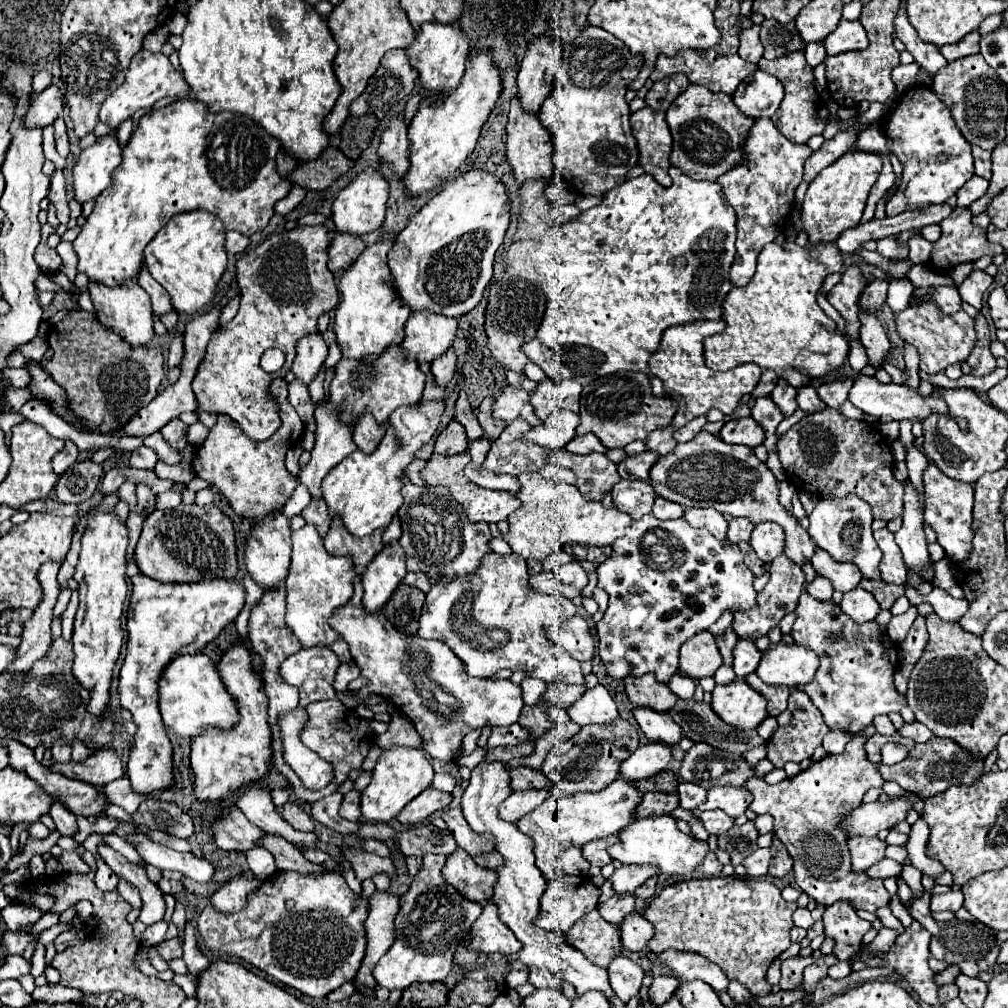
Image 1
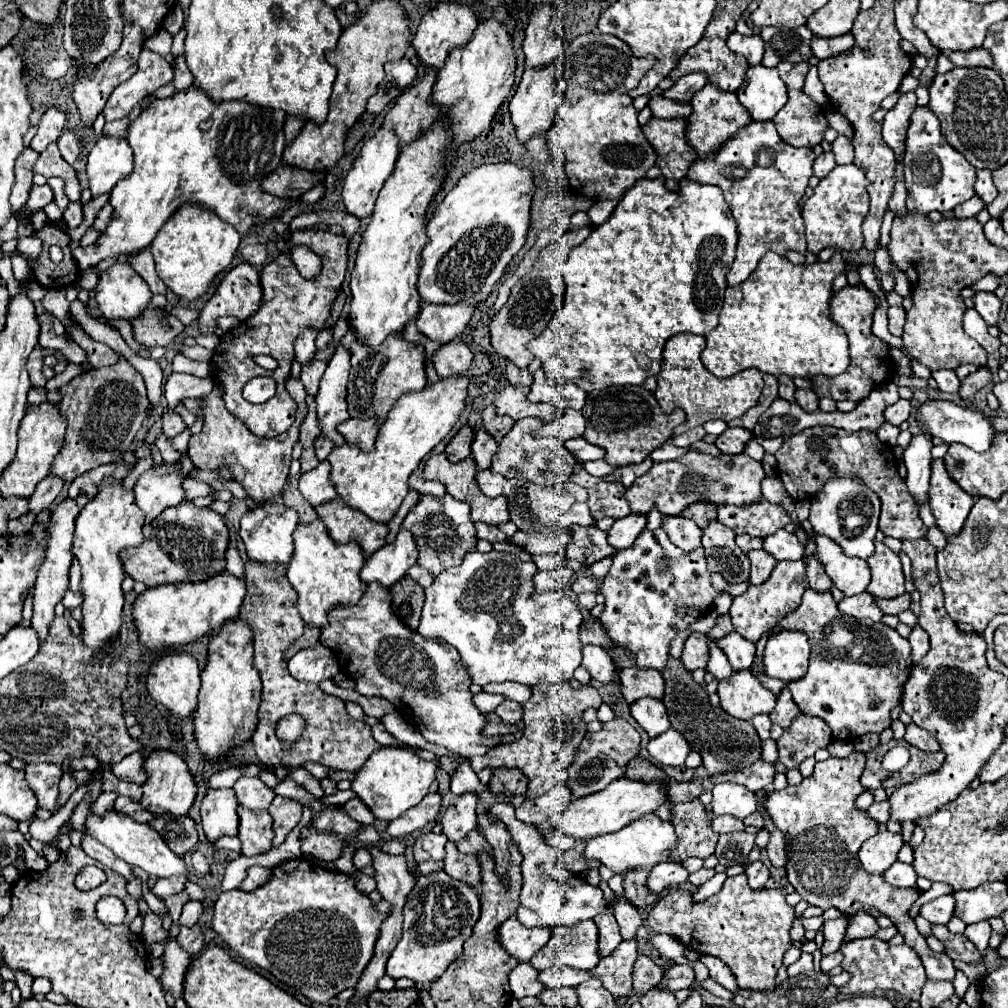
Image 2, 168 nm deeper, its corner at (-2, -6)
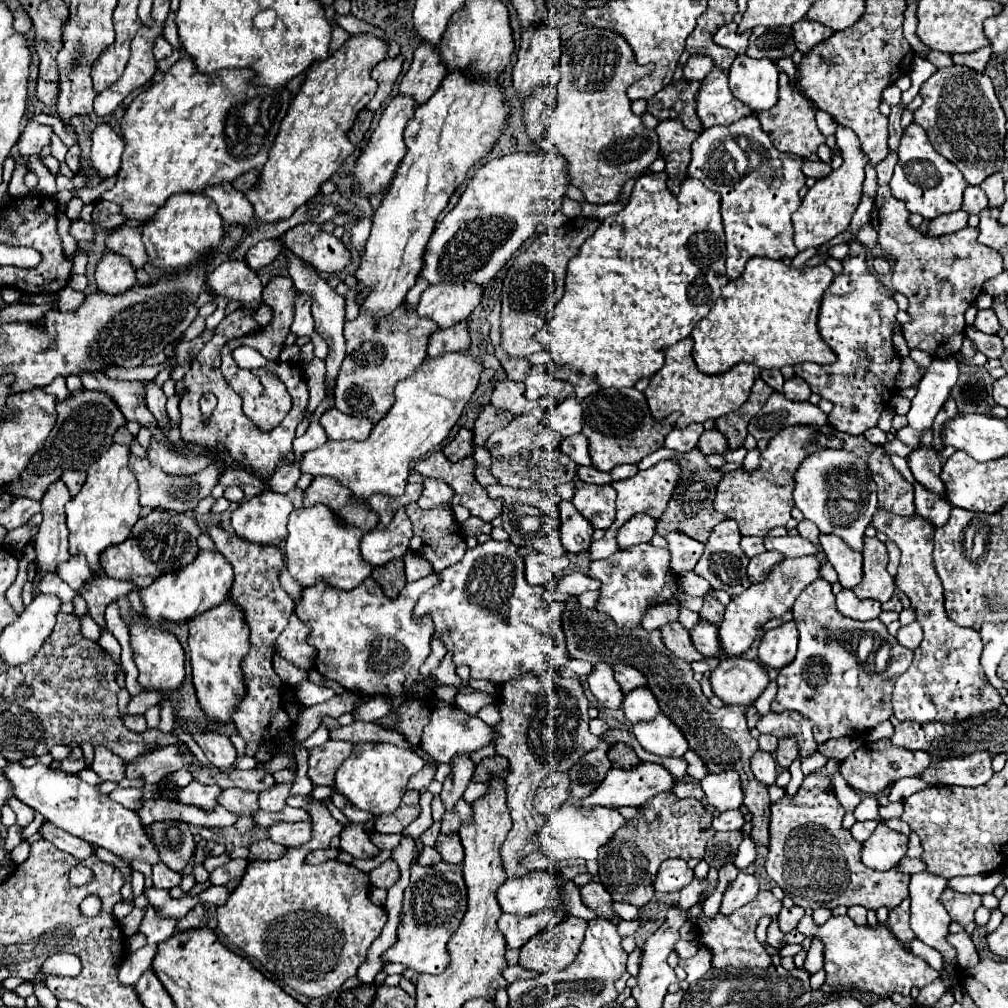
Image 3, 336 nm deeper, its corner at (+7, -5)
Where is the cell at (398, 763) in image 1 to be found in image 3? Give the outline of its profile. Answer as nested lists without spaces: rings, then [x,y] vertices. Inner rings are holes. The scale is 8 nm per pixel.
[[[359,743],[351,757],[339,767],[335,775],[335,787],[343,793],[355,807],[379,815],[393,815],[403,795],[407,793],[409,779],[423,769],[423,759],[409,749],[401,749],[391,743]]]

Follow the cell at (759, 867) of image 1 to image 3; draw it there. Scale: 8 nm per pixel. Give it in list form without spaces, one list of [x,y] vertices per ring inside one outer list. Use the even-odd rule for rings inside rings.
[[[741,871],[737,875],[737,879],[731,883],[731,887],[725,891],[723,895],[723,903],[721,903],[721,913],[723,915],[731,915],[735,909],[747,905],[749,901],[753,901],[759,893],[759,881],[755,875]]]

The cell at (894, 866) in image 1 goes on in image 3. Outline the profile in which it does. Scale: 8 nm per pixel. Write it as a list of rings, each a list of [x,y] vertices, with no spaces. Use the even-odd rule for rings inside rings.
[[[905,859],[903,863],[897,865],[899,871],[907,871],[907,875],[913,875],[913,873],[919,873],[925,869],[925,863],[921,863],[919,859]]]

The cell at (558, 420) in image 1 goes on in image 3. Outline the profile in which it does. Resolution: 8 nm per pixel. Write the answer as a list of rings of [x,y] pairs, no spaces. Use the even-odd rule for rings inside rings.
[[[567,397],[563,403],[559,403],[557,407],[547,411],[545,421],[551,429],[559,431],[561,437],[569,437],[569,435],[575,435],[581,431],[581,427],[583,427],[581,417],[583,417],[581,405],[573,397]]]

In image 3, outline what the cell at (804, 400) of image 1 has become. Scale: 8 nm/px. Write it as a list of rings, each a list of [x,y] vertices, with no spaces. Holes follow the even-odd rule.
[[[793,377],[793,379],[785,381],[785,385],[783,385],[783,395],[785,395],[787,399],[793,399],[793,401],[807,401],[809,395],[811,395],[811,389],[809,389],[809,385],[807,385],[803,379]]]

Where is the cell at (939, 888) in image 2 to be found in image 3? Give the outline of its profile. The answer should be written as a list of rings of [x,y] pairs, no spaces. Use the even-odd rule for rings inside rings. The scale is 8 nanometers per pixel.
[[[991,873],[991,875],[975,875],[975,877],[955,877],[949,879],[949,887],[955,891],[963,891],[963,893],[993,893],[993,889],[1003,883],[1003,875],[1001,873]]]

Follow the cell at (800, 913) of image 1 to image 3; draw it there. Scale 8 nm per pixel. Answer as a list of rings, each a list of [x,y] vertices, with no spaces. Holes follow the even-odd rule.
[[[805,915],[797,929],[811,937],[821,937],[825,943],[825,985],[833,989],[855,987],[857,991],[871,991],[881,997],[889,997],[893,993],[909,995],[911,987],[923,987],[939,977],[935,969],[931,969],[923,959],[911,955],[895,941],[895,935],[889,933],[885,925],[877,929],[865,925],[859,927],[849,917],[831,917],[825,925],[815,925],[811,915]]]

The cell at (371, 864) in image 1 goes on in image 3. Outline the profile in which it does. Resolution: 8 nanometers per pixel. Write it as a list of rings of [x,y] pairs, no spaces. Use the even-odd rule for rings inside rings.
[[[279,823],[269,829],[269,837],[285,847],[299,847],[311,841],[311,823]]]

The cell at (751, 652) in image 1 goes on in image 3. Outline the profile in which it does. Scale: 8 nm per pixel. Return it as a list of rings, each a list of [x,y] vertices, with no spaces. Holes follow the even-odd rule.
[[[701,619],[701,623],[695,629],[691,629],[691,641],[693,641],[695,649],[699,653],[703,653],[705,657],[717,657],[717,659],[727,657],[727,655],[723,655],[717,627],[709,625],[705,619]]]

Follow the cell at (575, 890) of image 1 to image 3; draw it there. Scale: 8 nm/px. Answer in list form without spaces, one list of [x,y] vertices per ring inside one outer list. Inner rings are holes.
[[[531,871],[521,879],[507,879],[497,891],[497,901],[505,913],[519,917],[535,915],[547,907],[555,907],[565,917],[567,911],[559,903],[563,885],[565,877],[559,873],[555,877],[549,871]]]

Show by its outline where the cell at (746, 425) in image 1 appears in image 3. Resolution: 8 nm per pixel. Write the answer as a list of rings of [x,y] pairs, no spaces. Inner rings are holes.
[[[711,429],[711,431],[705,431],[699,439],[699,449],[709,455],[709,453],[725,453],[729,447],[727,447],[727,439],[723,433],[719,433],[717,429]]]

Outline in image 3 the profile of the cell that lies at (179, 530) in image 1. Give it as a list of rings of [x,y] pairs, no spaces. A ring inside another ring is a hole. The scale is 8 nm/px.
[[[151,511],[135,523],[131,537],[127,541],[107,547],[101,553],[101,567],[107,577],[131,581],[133,585],[143,589],[159,575],[187,567],[199,553],[199,535],[201,529],[193,517],[175,515],[175,511]]]

